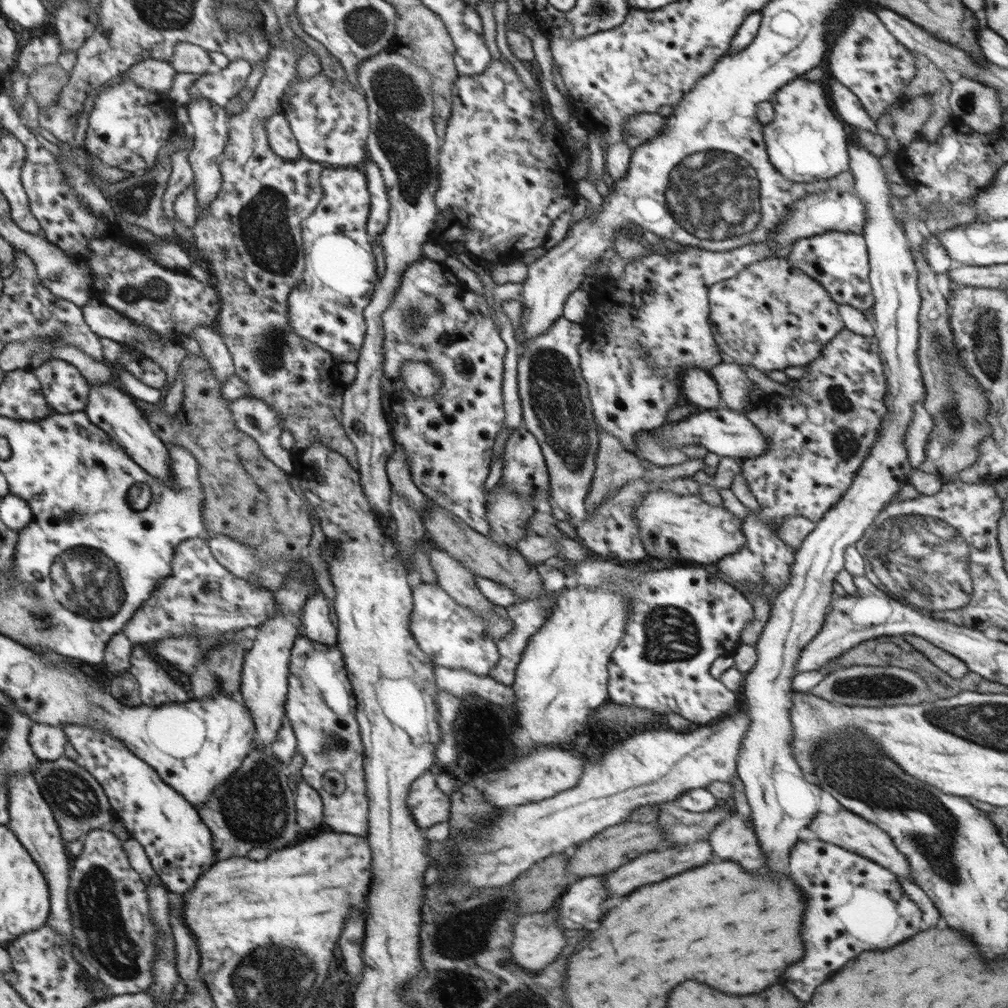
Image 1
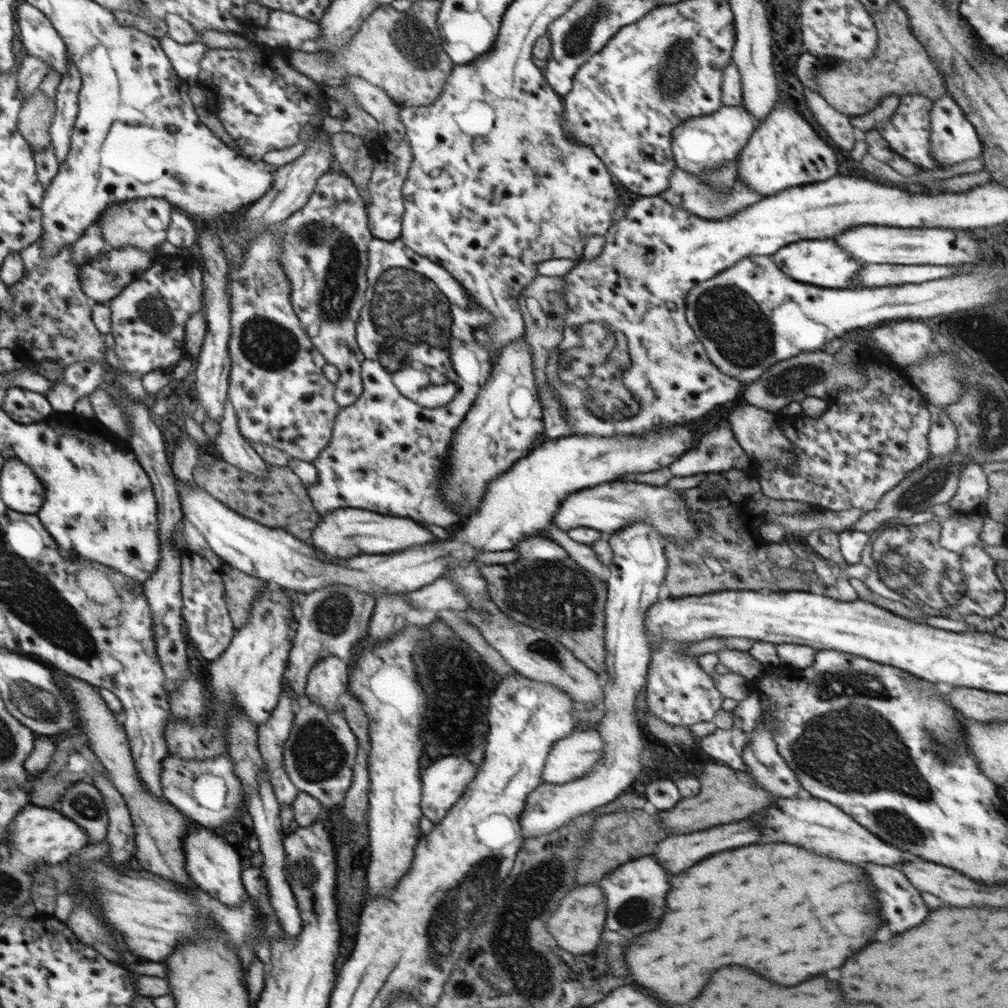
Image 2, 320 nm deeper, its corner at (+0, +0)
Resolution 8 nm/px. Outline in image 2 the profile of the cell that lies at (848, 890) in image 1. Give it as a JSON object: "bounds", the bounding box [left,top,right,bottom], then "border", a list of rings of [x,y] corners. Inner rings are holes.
{"bounds":[864,866,928,932],"border":[[[864,866],[872,884],[880,892],[880,912],[882,912],[882,926],[890,928],[892,932],[904,932],[922,922],[928,916],[928,908],[924,906],[920,892],[906,878],[899,866]]]}

